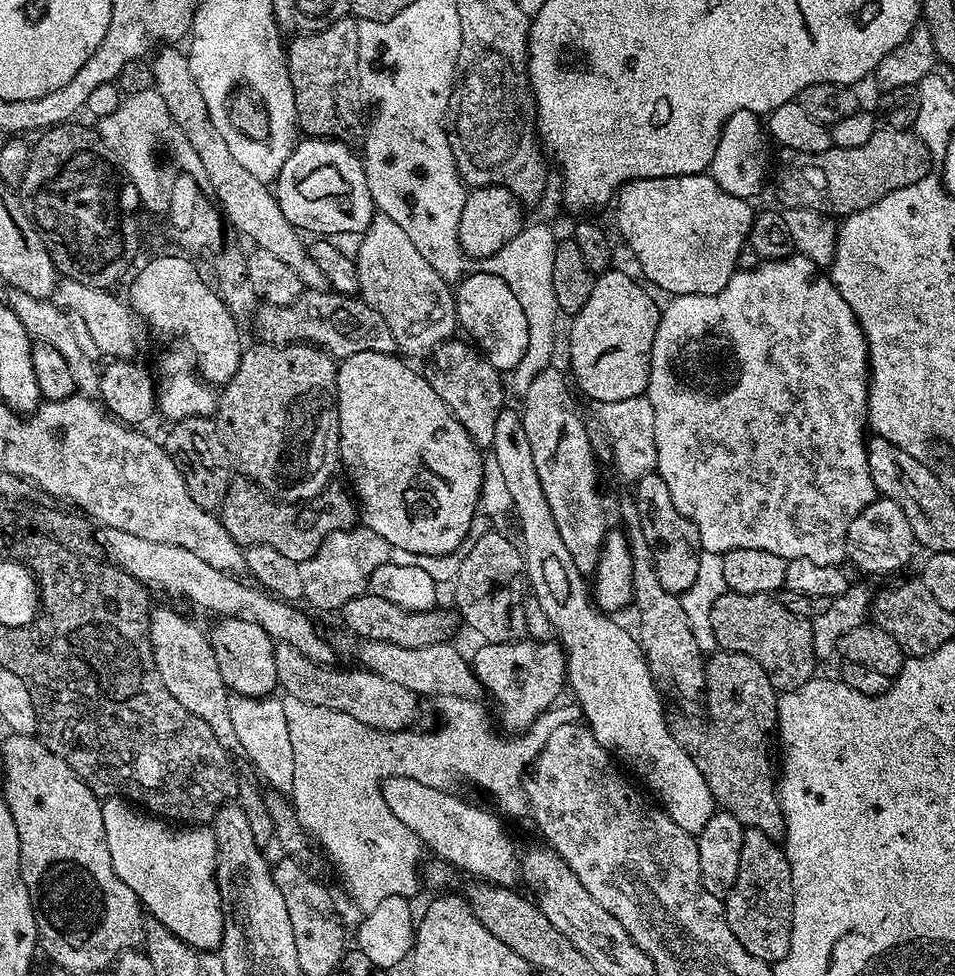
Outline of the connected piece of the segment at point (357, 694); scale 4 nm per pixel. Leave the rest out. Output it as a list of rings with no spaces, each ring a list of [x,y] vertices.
[[[277,643],[275,650],[275,669],[278,673],[277,685],[281,691],[300,702],[314,706],[325,706],[338,713],[347,714],[363,725],[385,732],[399,732],[409,729],[419,710],[420,698],[416,692],[407,690],[398,682],[387,681],[381,675],[365,668],[340,670],[333,665],[319,664],[306,659],[300,651],[288,643]]]

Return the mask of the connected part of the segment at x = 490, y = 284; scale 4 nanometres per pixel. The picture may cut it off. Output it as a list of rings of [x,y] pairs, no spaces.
[[[473,270],[455,285],[456,318],[468,331],[467,339],[502,374],[515,373],[528,349],[528,323],[522,302],[514,298],[514,290],[489,272]]]

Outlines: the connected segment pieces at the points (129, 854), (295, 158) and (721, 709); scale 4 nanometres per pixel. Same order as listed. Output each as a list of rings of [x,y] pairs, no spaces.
[[[118,796],[107,797],[101,803],[100,809],[102,810],[102,826],[106,826],[106,846],[110,850],[110,862],[114,862],[114,874],[118,878],[122,878],[122,882],[126,882],[126,886],[130,890],[134,890],[134,894],[140,899],[145,913],[155,923],[166,926],[170,930],[170,934],[182,938],[182,942],[186,942],[189,946],[199,950],[201,953],[207,954],[211,948],[212,951],[219,949],[222,938],[224,937],[224,911],[222,910],[222,902],[220,901],[218,886],[216,885],[216,839],[214,838],[211,827],[173,826],[163,819],[137,810],[129,801]]]
[[[306,138],[293,147],[290,158],[277,169],[274,195],[287,220],[298,230],[316,232],[312,234],[320,236],[339,236],[350,232],[358,236],[372,224],[376,217],[376,207],[370,194],[369,182],[366,181],[363,159],[352,150],[340,141]]]
[[[723,650],[713,651],[713,656],[710,655],[706,660],[706,700],[708,696],[708,725],[705,728],[692,728],[689,732],[679,733],[678,739],[681,744],[683,744],[685,750],[690,754],[690,758],[694,758],[694,766],[698,766],[698,770],[702,770],[702,778],[706,778],[706,786],[710,786],[710,794],[715,798],[717,805],[723,811],[729,812],[730,814],[734,814],[734,818],[738,818],[738,822],[744,825],[745,828],[753,828],[754,830],[762,830],[762,834],[766,834],[767,836],[771,836],[773,838],[783,837],[784,834],[784,811],[782,810],[782,806],[780,805],[780,790],[778,787],[778,764],[774,759],[772,761],[772,752],[774,756],[774,737],[778,732],[778,725],[776,723],[776,701],[778,699],[778,690],[772,683],[770,682],[770,678],[766,674],[766,670],[762,670],[762,666],[758,666],[758,662],[754,662],[754,658],[750,658],[746,654],[738,654],[737,652],[725,652]]]

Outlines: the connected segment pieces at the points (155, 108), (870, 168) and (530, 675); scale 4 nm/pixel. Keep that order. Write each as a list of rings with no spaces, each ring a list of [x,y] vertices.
[[[154,88],[130,95],[96,125],[100,140],[114,154],[129,183],[138,190],[141,207],[154,214],[160,214],[167,209],[169,211],[172,206],[172,196],[166,189],[166,180],[156,162],[154,148],[169,133],[172,134],[173,130],[174,125],[166,102],[163,102],[162,96]]]
[[[880,126],[868,141],[862,142],[862,146],[833,146],[822,153],[785,151],[780,165],[774,168],[776,196],[784,208],[802,207],[833,218],[866,210],[886,198],[886,194],[902,190],[902,186],[910,186],[933,171],[932,152],[914,133],[903,128]]]
[[[521,638],[510,644],[484,642],[479,646],[481,648],[470,656],[472,671],[480,679],[481,689],[496,699],[505,733],[523,732],[535,722],[540,712],[545,712],[561,699],[560,691],[565,691],[568,679],[568,659],[559,643]]]

